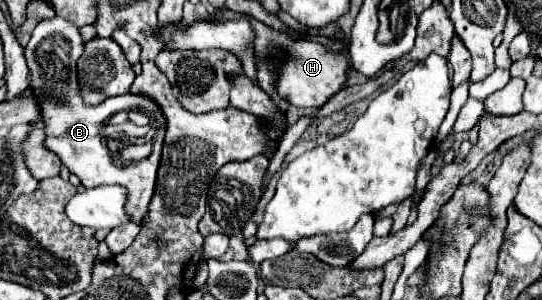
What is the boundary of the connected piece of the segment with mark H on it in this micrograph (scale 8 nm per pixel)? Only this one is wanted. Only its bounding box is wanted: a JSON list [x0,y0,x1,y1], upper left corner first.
[251,17,349,107]

